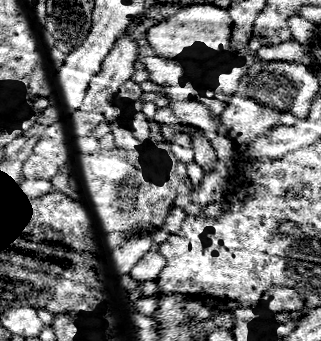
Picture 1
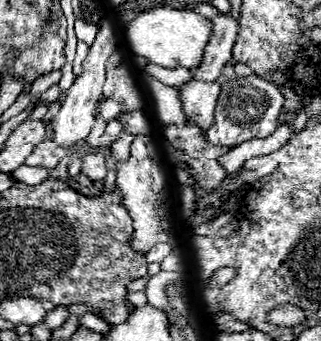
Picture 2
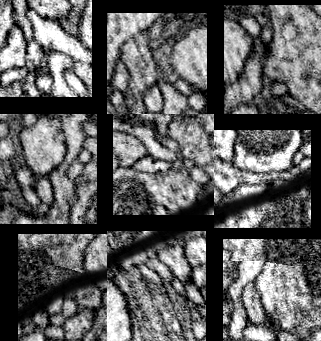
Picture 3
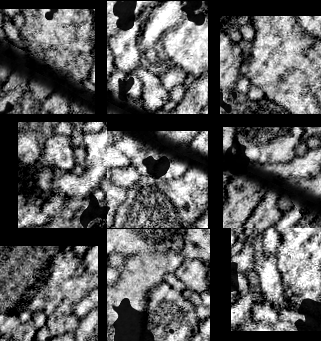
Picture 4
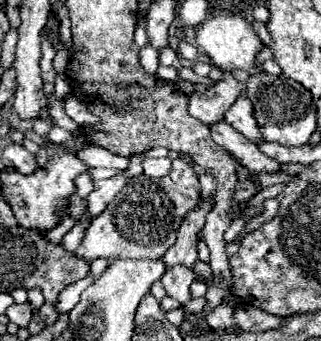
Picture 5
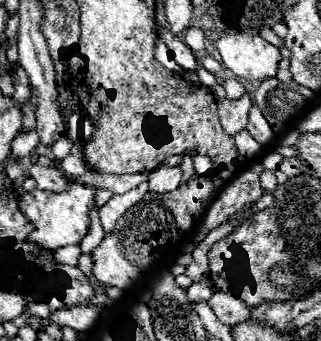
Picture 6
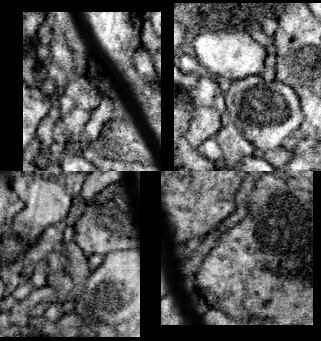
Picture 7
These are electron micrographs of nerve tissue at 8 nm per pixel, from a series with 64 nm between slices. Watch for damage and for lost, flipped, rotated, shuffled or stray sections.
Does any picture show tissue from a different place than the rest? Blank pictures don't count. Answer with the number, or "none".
none

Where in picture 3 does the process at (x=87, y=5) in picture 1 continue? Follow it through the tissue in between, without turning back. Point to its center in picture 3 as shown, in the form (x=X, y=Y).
(x=55, y=6)

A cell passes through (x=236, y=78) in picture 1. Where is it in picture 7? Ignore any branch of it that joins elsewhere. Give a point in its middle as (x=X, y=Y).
(x=230, y=138)

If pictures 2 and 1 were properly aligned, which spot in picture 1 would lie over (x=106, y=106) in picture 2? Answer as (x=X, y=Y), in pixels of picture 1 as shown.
(x=85, y=115)

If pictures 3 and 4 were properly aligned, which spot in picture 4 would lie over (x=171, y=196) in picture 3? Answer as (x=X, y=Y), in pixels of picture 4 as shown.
(x=190, y=201)

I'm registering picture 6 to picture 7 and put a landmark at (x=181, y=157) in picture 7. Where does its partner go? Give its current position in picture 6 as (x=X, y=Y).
(x=215, y=148)

